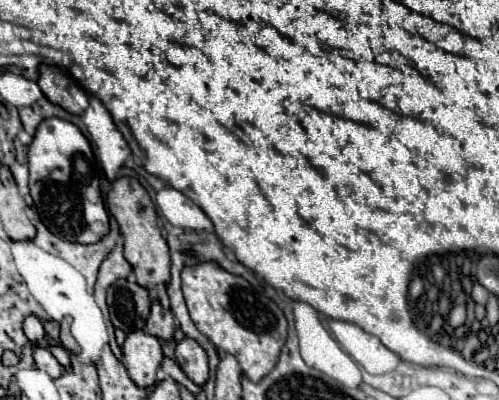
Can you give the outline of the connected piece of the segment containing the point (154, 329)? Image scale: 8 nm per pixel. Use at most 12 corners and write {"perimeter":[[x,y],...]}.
{"perimeter":[[153,301],[145,333],[173,339],[175,317]]}

